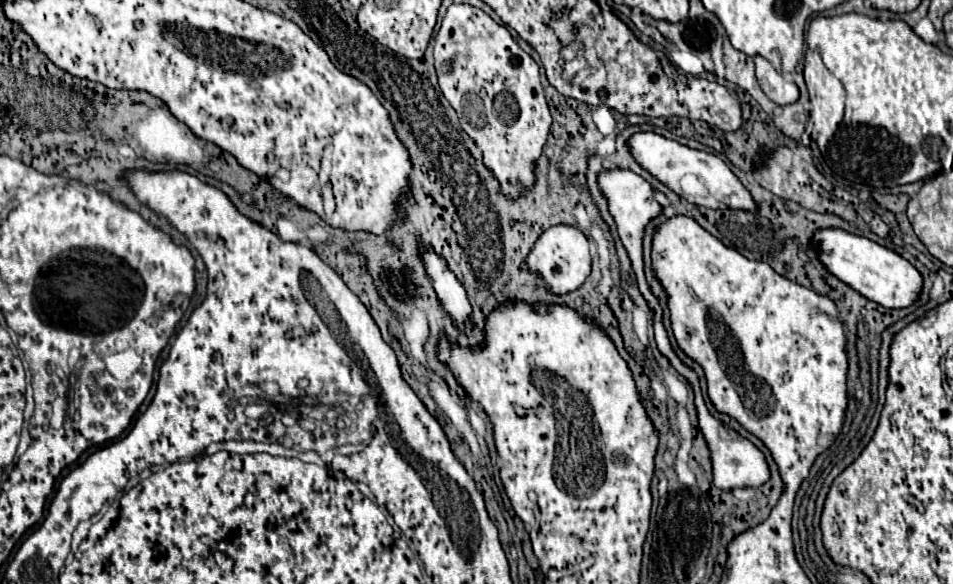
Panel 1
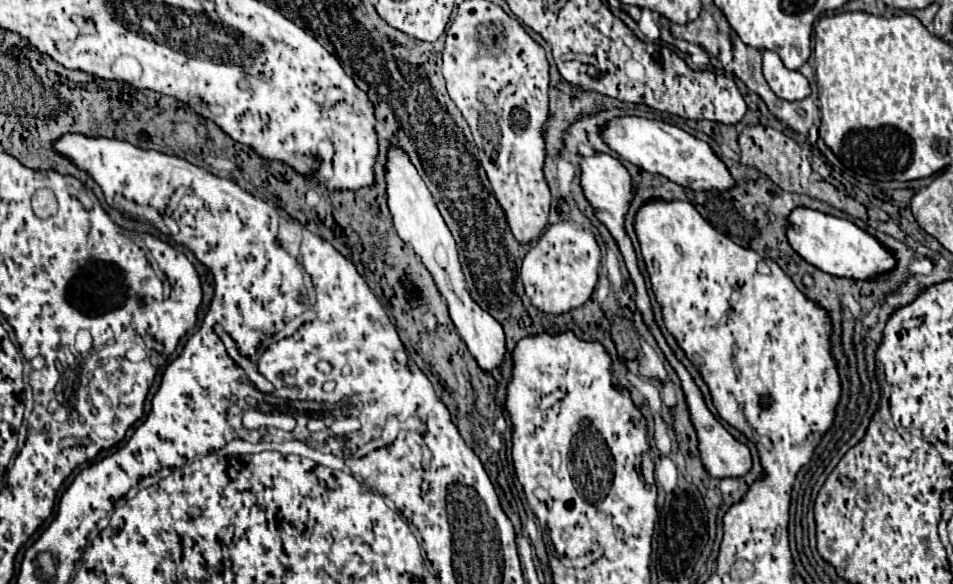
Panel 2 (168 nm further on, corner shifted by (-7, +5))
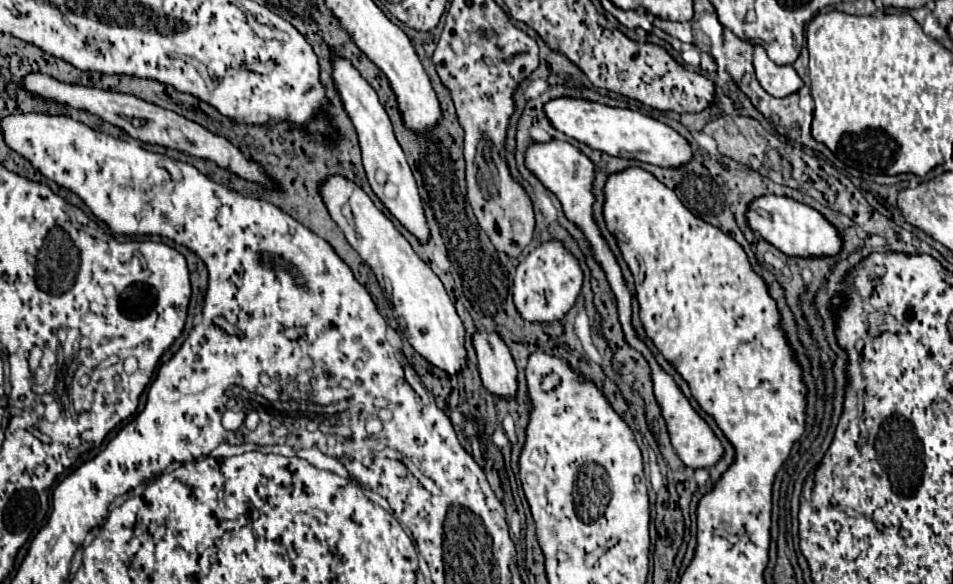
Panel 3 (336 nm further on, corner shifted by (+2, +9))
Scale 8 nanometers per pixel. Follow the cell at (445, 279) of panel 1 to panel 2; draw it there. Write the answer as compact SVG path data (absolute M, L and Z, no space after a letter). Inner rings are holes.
M392 146L386 152L386 198L388 198L388 208L390 208L390 214L394 218L394 226L398 230L398 236L408 246L412 246L416 250L416 254L422 258L424 266L430 270L442 296L448 302L450 316L458 328L458 334L466 342L466 346L468 346L470 354L476 358L478 366L486 374L492 376L492 372L498 370L504 362L504 354L506 354L504 330L490 314L486 314L486 310L482 310L470 298L470 292L464 288L464 278L462 278L458 252L456 252L456 242L454 242L448 226L442 222L442 216L440 216L424 180L416 172L408 154L398 146Z

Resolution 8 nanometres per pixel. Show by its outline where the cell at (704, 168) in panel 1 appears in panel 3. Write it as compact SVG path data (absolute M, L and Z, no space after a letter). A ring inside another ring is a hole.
M559 98L559 100L551 100L549 104L545 104L545 114L551 120L551 124L563 134L617 158L639 160L639 162L647 162L659 168L685 166L685 162L693 158L693 150L689 142L679 132L635 110L611 108L611 106L603 106L603 104L589 102L589 100Z

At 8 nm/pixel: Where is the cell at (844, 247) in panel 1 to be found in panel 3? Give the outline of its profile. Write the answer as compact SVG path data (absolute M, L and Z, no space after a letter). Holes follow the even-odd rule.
M761 196L761 198L757 198L749 206L747 222L749 222L751 230L759 232L769 244L779 248L787 256L797 256L797 258L837 256L843 248L841 232L815 208L801 204L793 198L785 198L785 196Z

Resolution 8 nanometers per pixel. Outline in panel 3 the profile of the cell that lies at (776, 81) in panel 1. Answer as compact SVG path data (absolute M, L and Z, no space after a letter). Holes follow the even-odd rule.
M755 46L753 66L759 84L775 98L785 98L793 92L797 92L803 86L803 80L795 72L793 66L779 66L775 64L763 46Z

